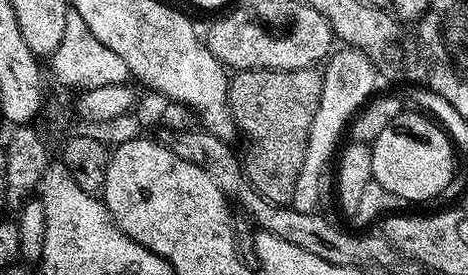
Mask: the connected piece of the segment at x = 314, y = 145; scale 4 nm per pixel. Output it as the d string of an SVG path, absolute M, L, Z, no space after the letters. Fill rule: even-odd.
M341 48L341 51L334 51L326 61L322 69L323 87L319 96L319 105L315 108L314 119L311 120L310 131L307 136L307 147L303 156L303 165L299 170L299 177L295 182L295 192L292 193L290 205L297 212L315 212L318 209L318 202L321 196L321 182L325 166L334 159L339 145L339 134L350 125L357 111L374 95L379 75L375 67L366 55L354 48Z

